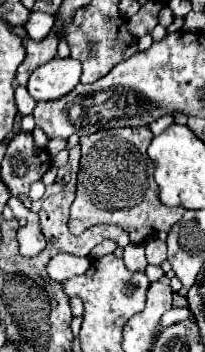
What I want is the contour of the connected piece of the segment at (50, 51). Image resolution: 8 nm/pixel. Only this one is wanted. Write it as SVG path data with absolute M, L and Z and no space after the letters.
M53 34L45 36L43 40L31 40L31 38L27 38L25 40L25 48L27 48L27 56L25 56L23 64L17 68L17 84L21 84L21 86L27 84L31 72L37 66L41 66L41 64L49 62L51 58L55 58L57 38Z

